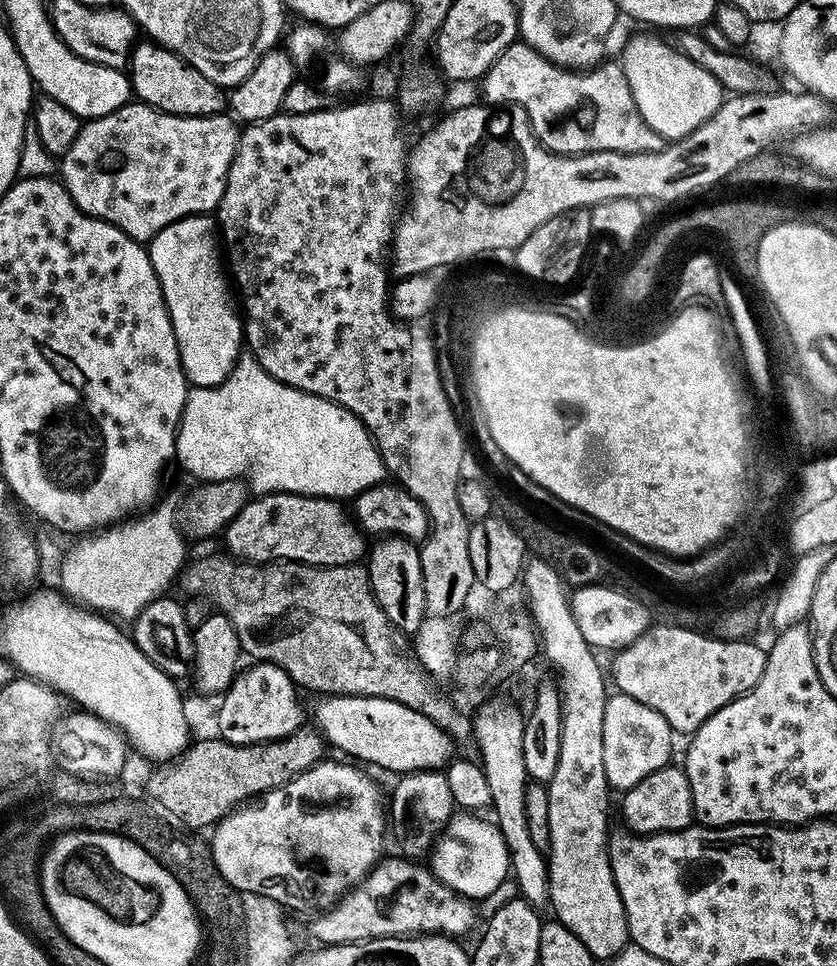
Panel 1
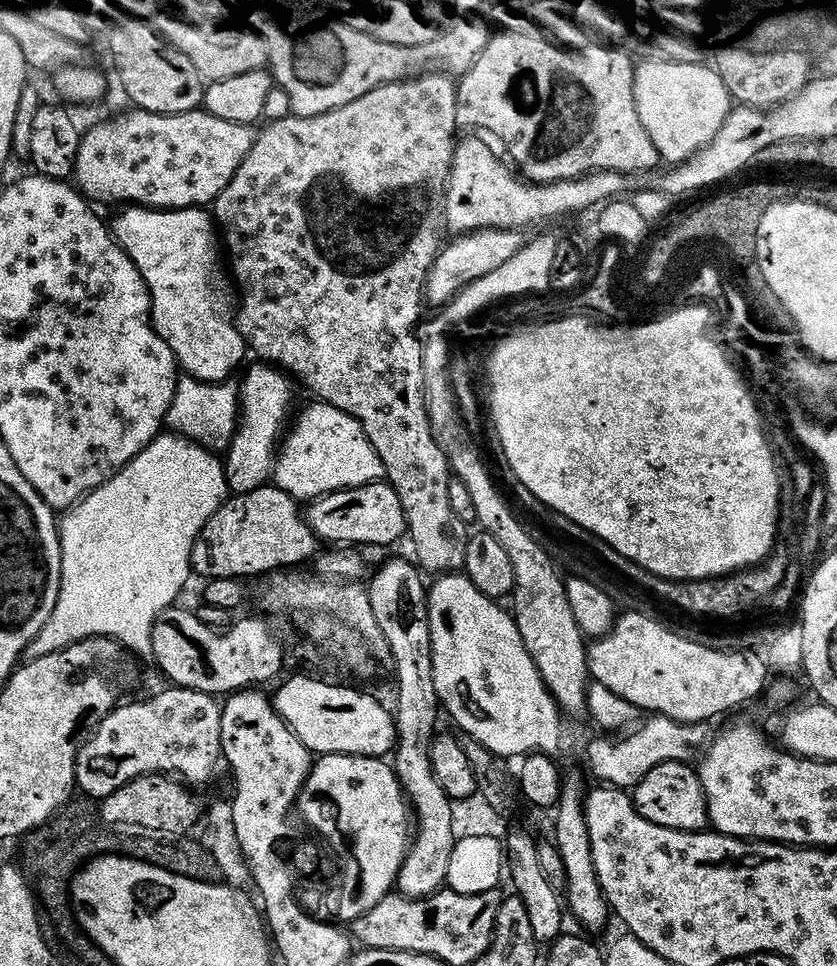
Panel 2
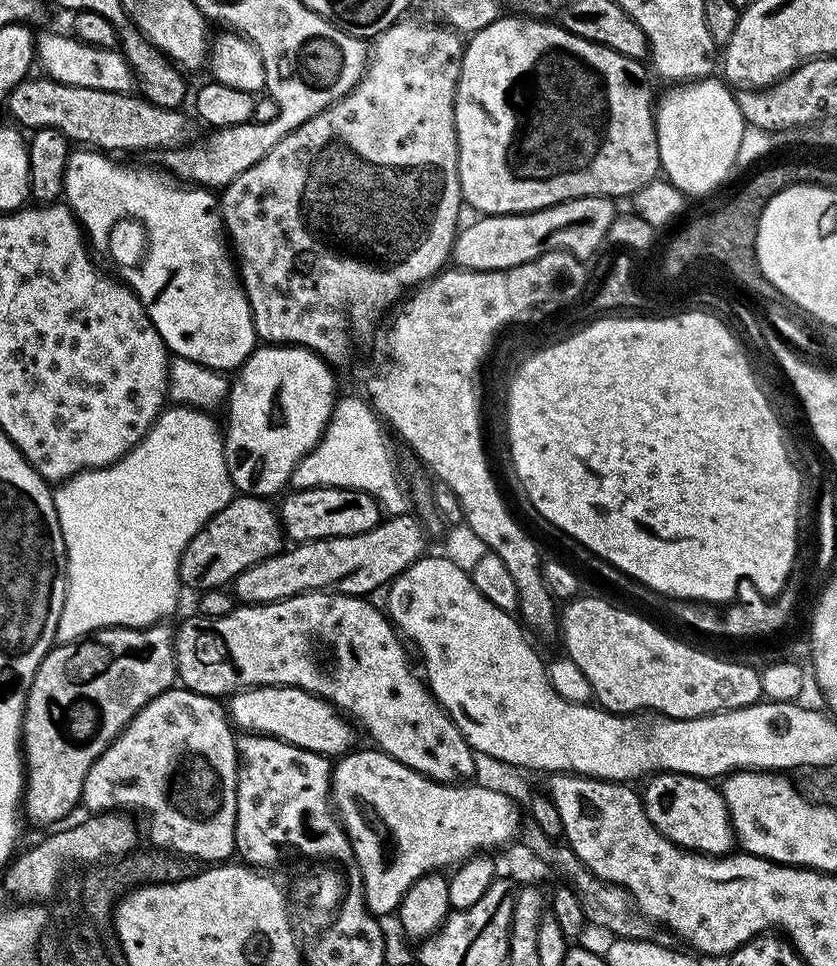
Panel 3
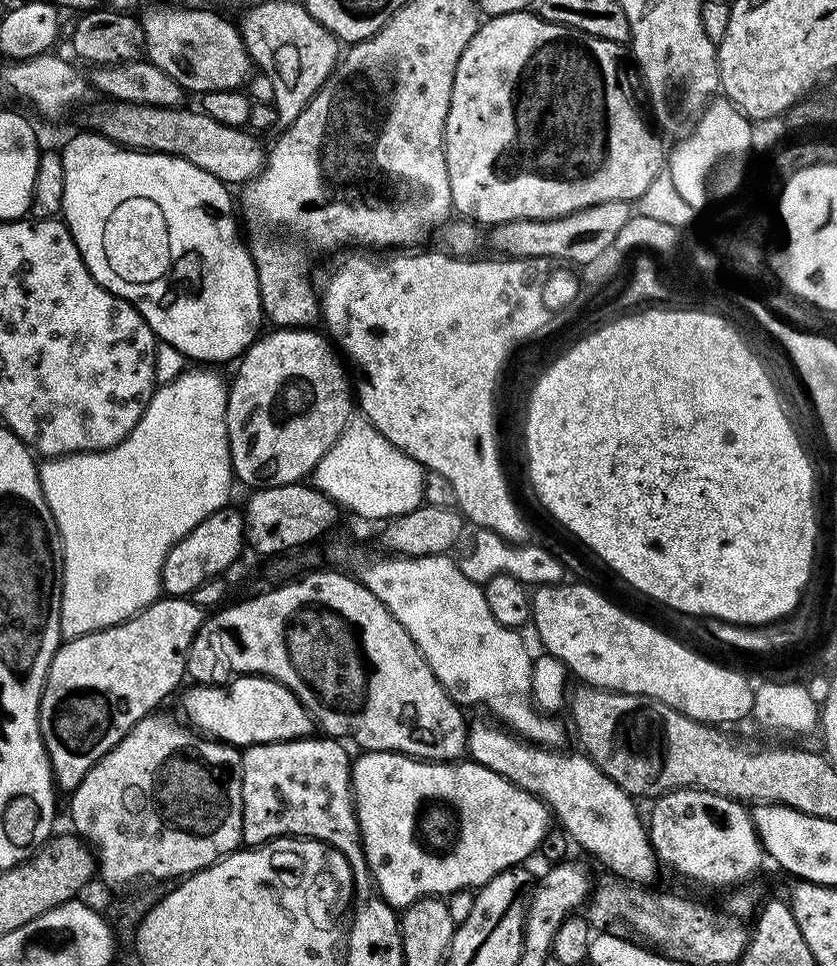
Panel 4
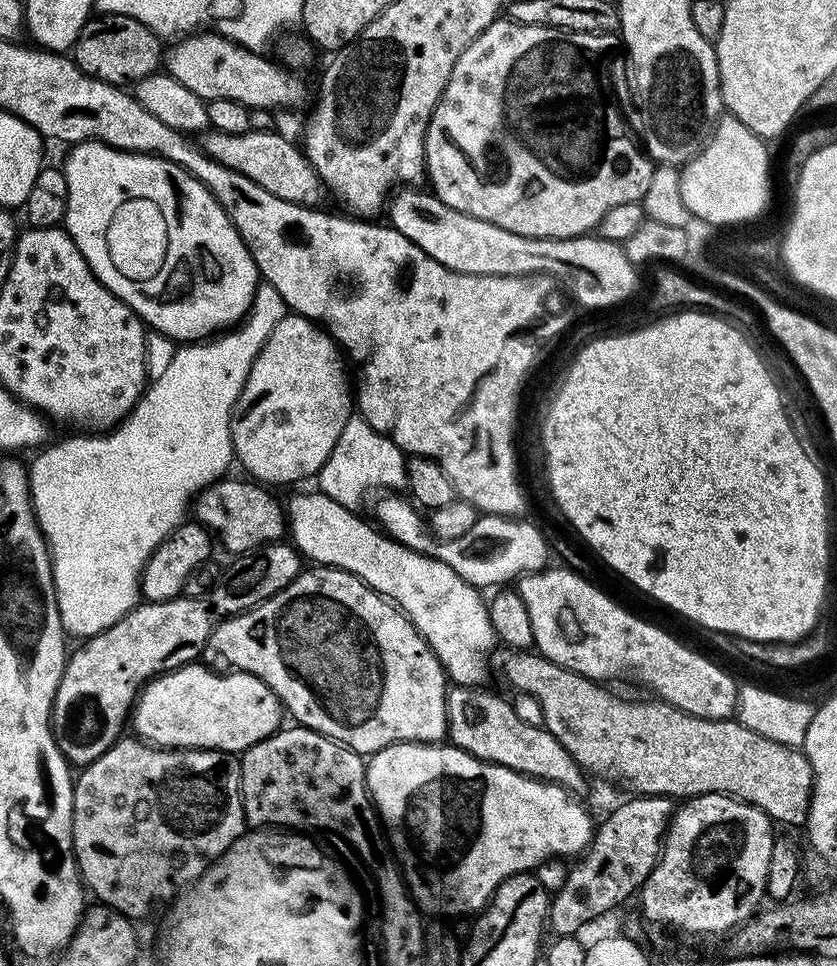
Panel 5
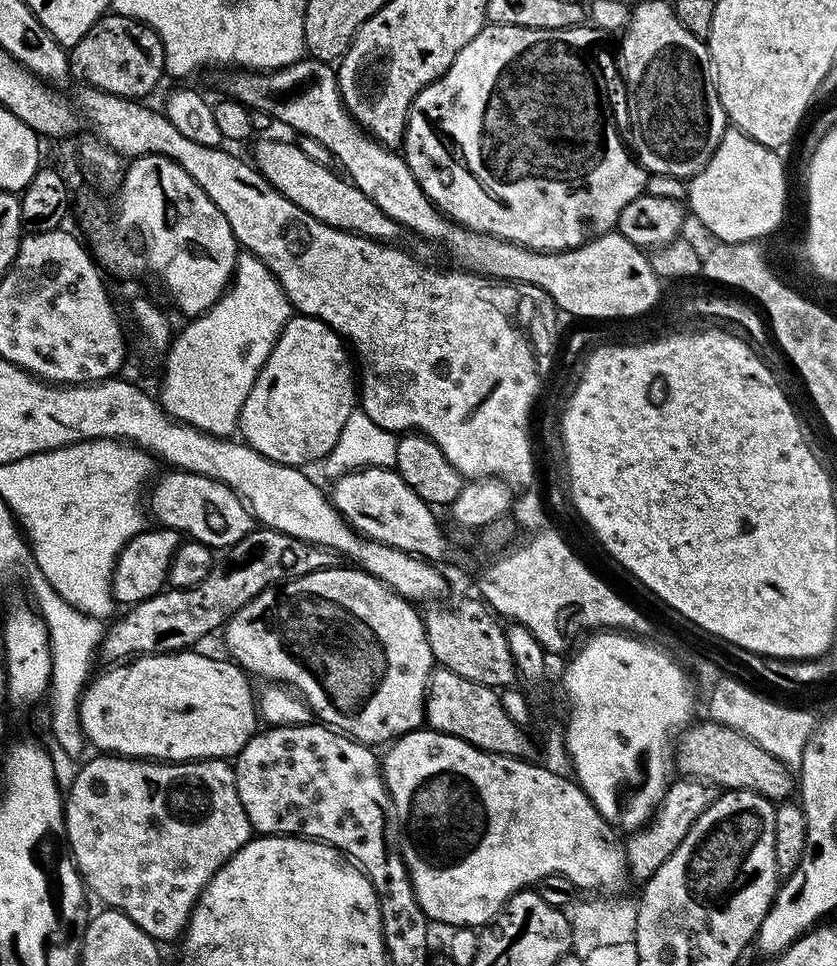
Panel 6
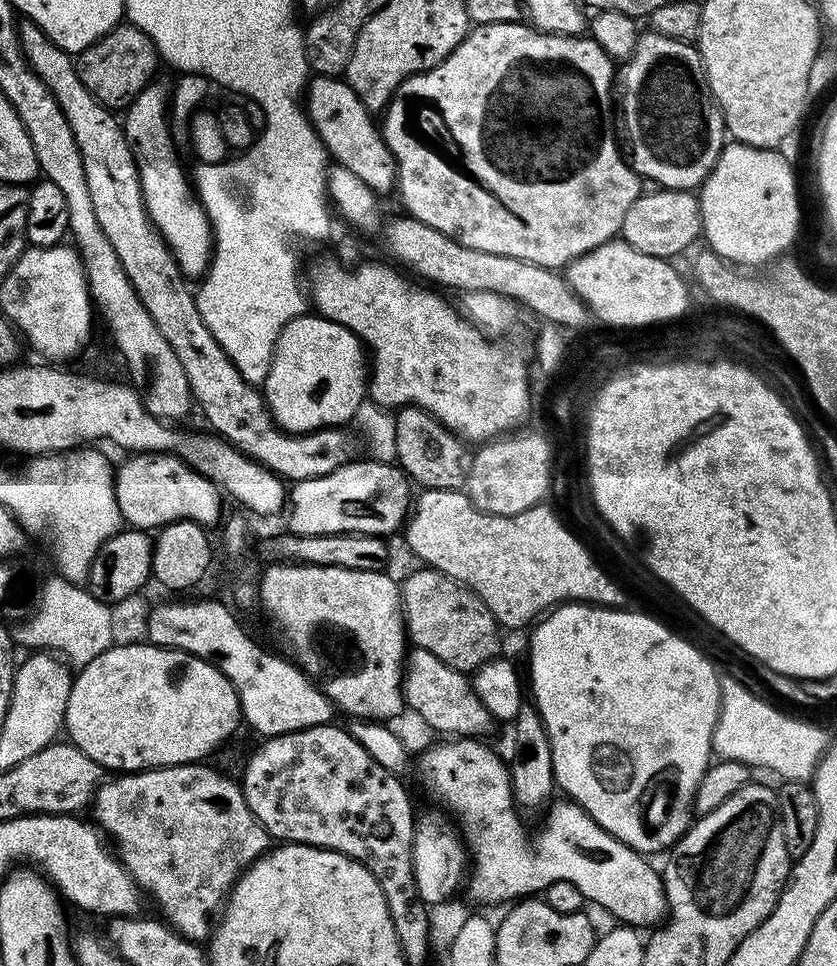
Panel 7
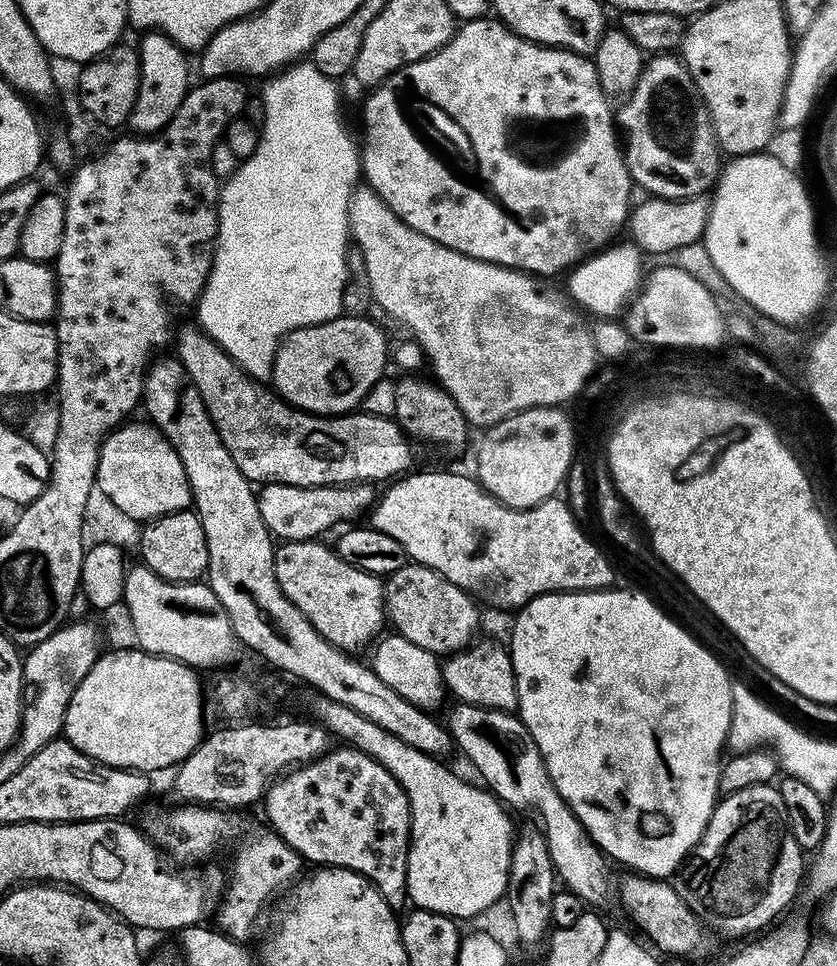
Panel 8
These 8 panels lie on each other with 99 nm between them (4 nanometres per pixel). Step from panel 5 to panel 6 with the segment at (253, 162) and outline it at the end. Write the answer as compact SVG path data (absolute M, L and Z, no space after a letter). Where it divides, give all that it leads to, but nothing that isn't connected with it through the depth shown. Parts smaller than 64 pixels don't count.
M272 138L255 141L256 149L252 152L253 158L251 157L254 167L264 176L265 182L290 202L294 202L294 206L306 210L306 214L326 226L337 228L339 232L353 232L371 240L385 242L396 242L402 235L400 224L394 222L394 218L382 214L382 210L378 210L378 206L374 206L374 202L370 202L370 198L366 198L366 194L362 194L362 190L358 190L358 186L345 179L339 171L318 166L318 162L306 158L299 143L287 144L284 140L268 139Z

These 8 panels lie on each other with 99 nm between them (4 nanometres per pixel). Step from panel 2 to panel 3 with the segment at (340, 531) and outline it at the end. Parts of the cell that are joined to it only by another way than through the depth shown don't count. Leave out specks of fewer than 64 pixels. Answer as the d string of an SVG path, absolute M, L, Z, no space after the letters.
M297 488L284 498L278 504L280 523L285 537L296 544L366 534L366 530L374 530L382 519L382 509L376 499L369 492L353 488Z

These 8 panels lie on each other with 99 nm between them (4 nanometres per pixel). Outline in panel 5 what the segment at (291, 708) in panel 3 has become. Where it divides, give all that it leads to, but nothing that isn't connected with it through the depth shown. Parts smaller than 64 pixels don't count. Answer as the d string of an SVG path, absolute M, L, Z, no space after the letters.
M200 662L183 664L181 668L161 672L159 676L153 676L148 683L140 689L135 705L130 713L130 728L133 728L135 735L139 739L158 748L203 748L209 752L227 752L229 754L242 754L250 746L254 746L258 742L262 742L267 736L273 736L275 732L280 731L286 720L286 709L281 704L278 697L274 694L274 690L270 690L270 686L266 686L266 682L262 682L257 676L251 676L248 672L238 672L228 670L225 676L219 676L216 672L211 672L208 668L203 668Z

